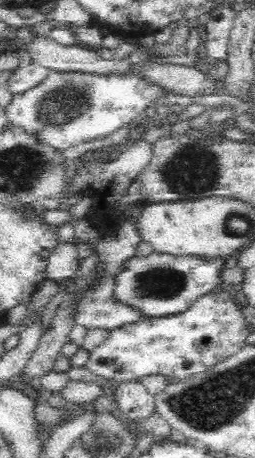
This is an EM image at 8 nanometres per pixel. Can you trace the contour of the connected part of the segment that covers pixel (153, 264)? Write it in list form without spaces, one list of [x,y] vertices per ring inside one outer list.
[[[155,252],[143,258],[126,260],[115,276],[114,296],[133,306],[148,318],[167,317],[188,310],[201,296],[213,292],[221,283],[221,270],[229,257],[175,257]]]

